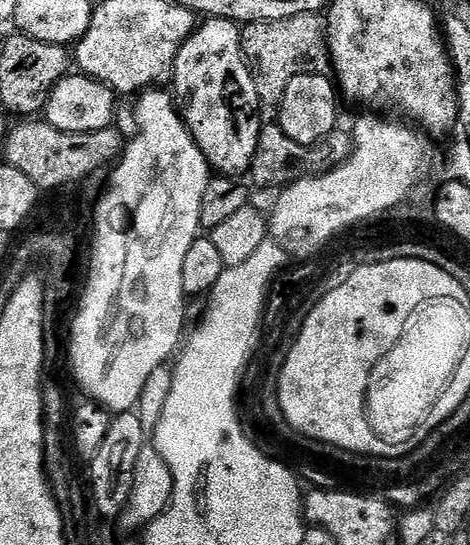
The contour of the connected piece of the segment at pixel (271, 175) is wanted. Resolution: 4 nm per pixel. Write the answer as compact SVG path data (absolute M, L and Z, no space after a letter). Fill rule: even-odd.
M275 122L264 125L259 134L259 150L255 150L253 165L247 173L248 179L253 179L261 188L280 189L295 180L303 180L306 176L322 176L349 161L353 152L353 137L348 131L338 130L332 132L320 144L311 148L304 148L299 142L291 142L287 134Z

